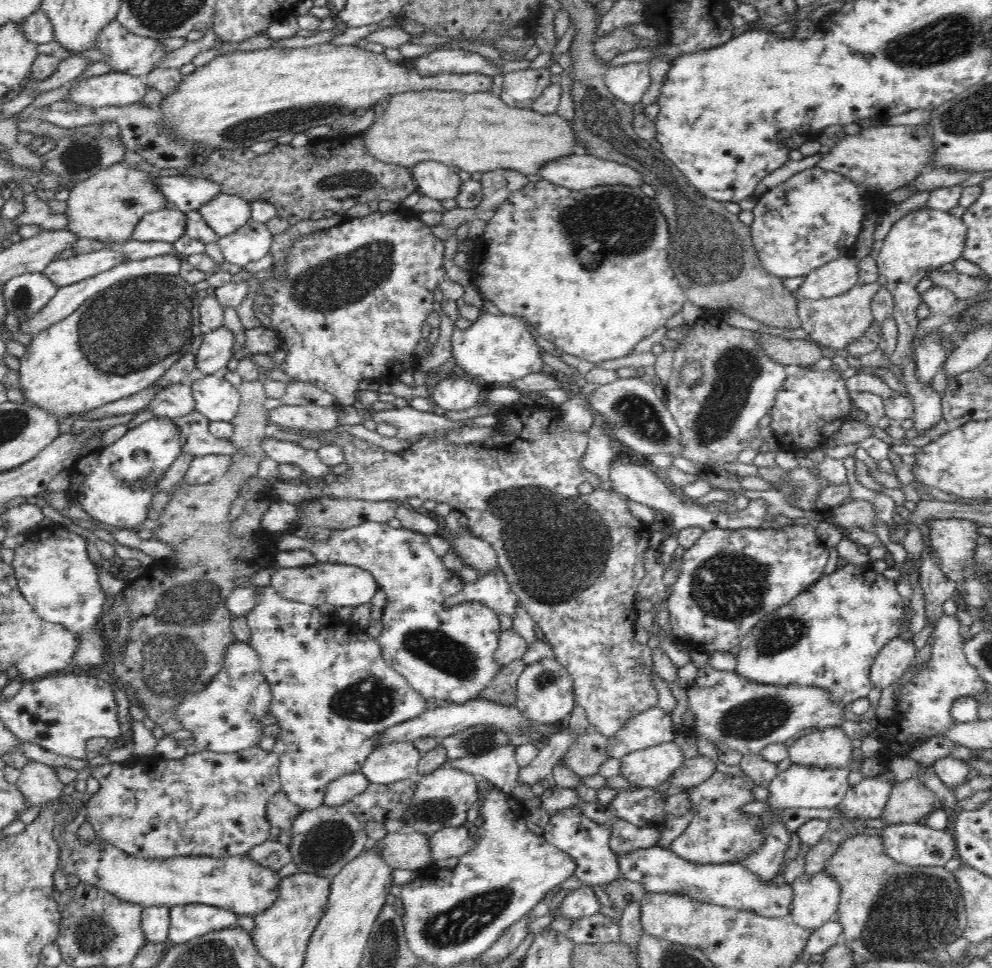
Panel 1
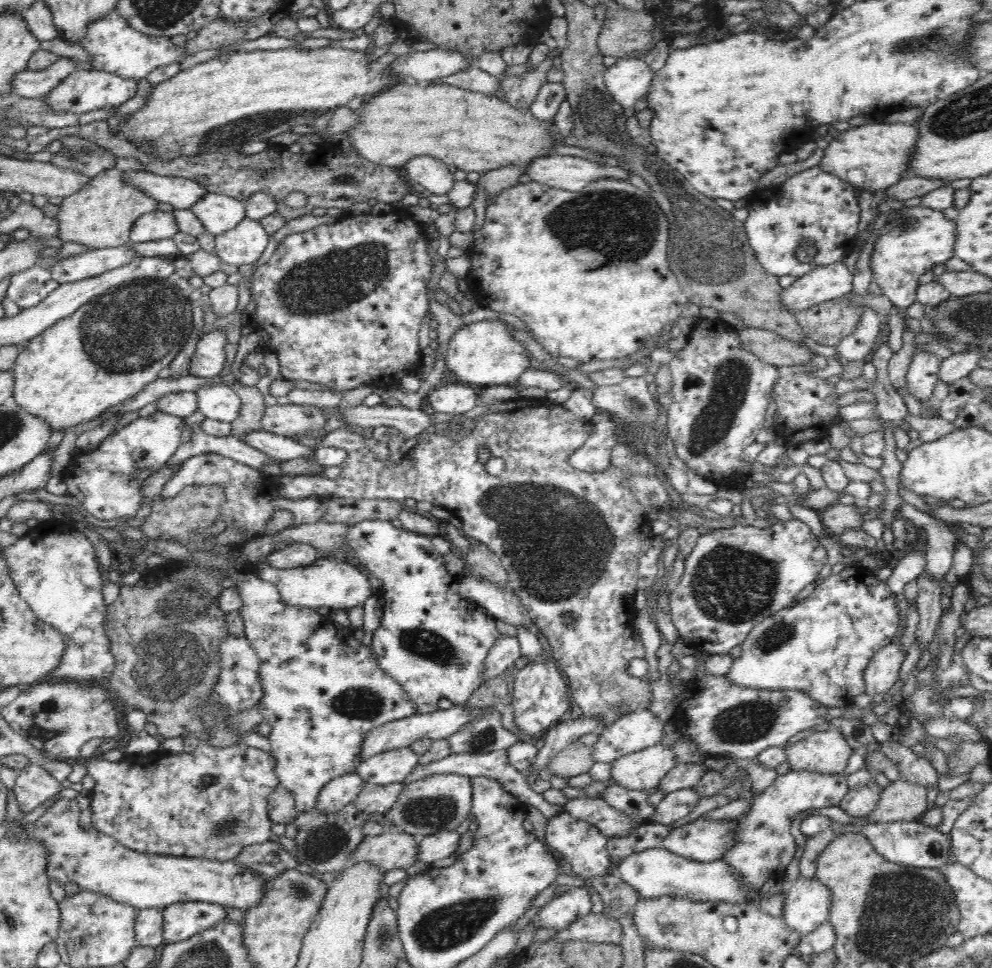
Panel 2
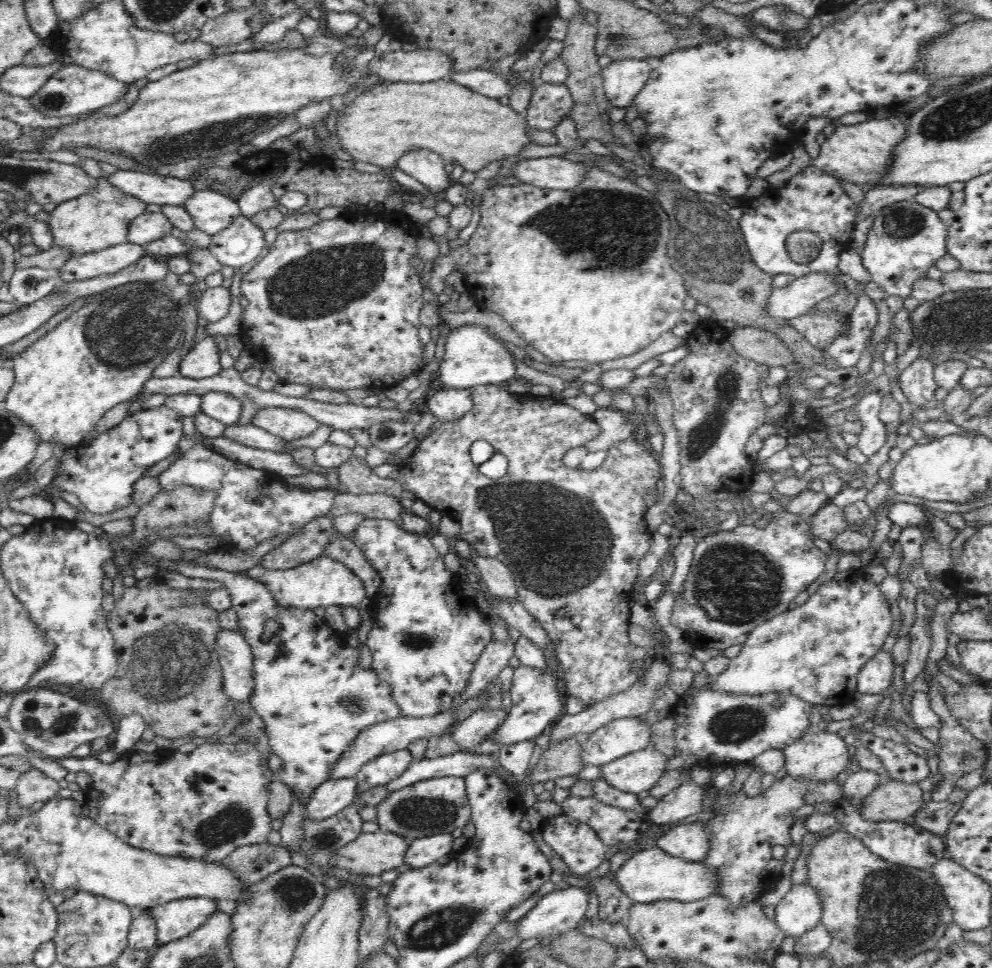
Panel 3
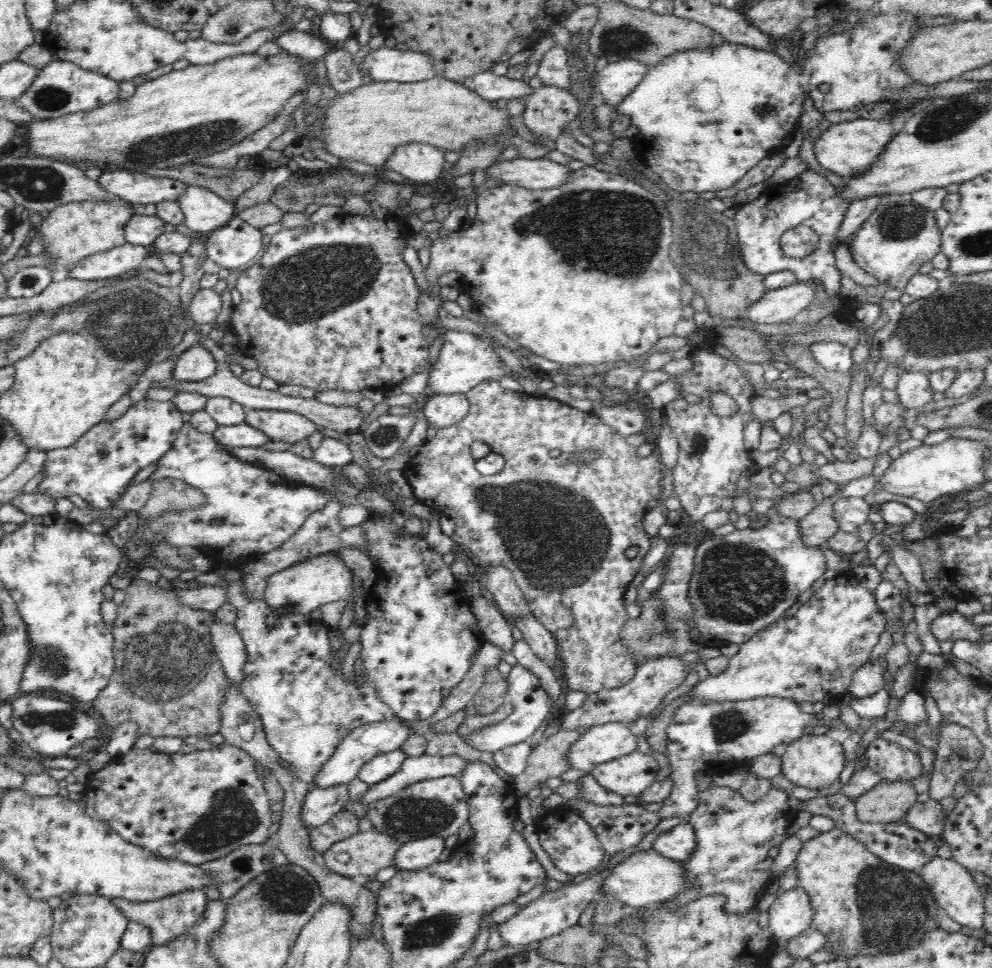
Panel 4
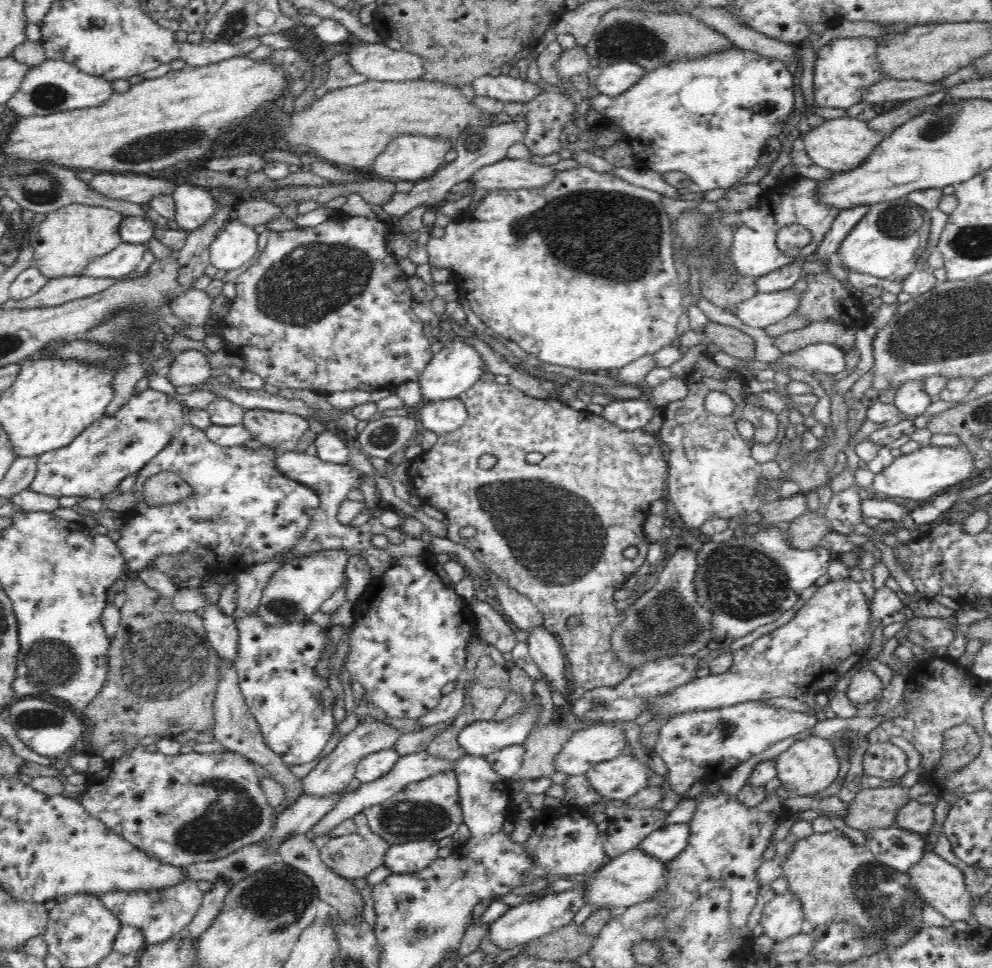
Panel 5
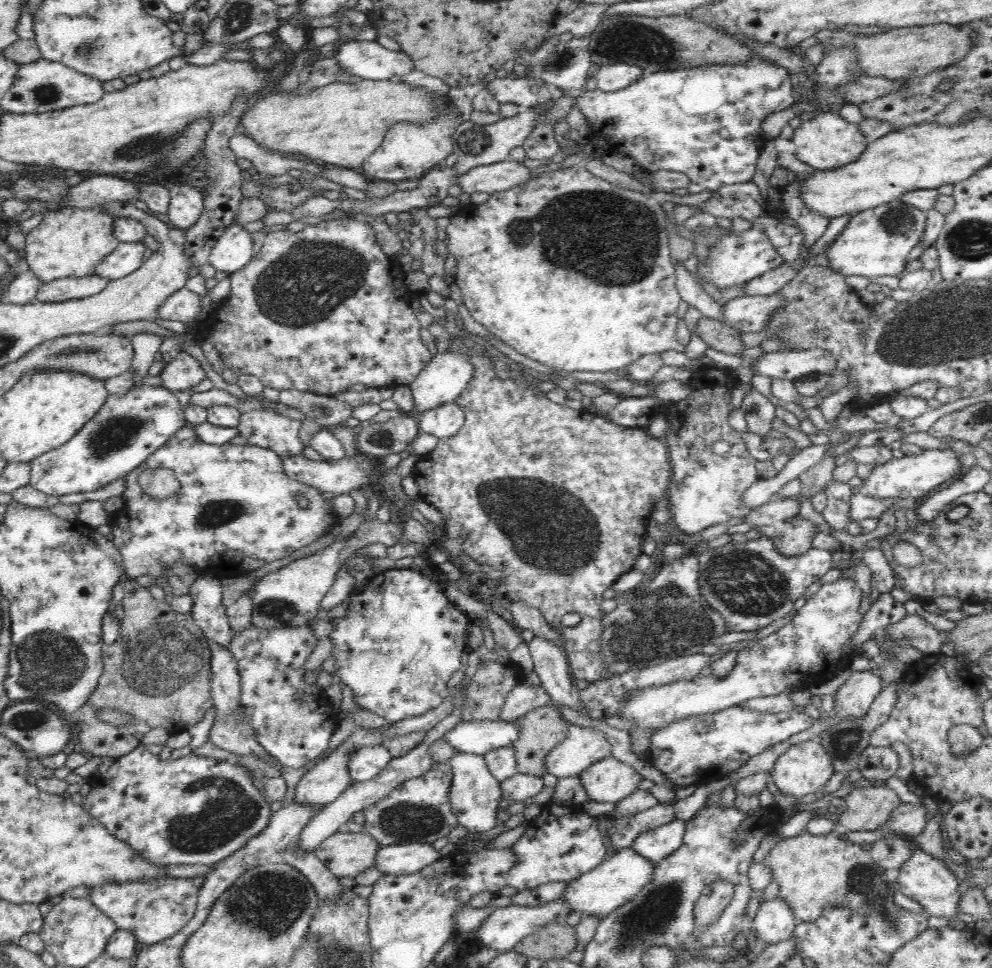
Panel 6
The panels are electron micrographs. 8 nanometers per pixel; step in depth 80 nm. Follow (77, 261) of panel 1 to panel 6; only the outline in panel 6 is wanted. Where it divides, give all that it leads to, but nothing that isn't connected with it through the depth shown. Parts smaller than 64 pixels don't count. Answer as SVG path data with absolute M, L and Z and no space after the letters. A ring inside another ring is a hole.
M142 241L123 242L118 245L94 270L92 274L109 280L124 278L142 266L146 246Z

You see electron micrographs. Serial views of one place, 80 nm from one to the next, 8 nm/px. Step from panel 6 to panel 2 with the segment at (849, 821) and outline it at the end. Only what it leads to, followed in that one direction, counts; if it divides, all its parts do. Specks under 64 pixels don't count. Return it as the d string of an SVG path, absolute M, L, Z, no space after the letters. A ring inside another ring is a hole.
M907 780L892 781L880 794L880 802L866 818L873 823L914 821L927 812L929 790Z

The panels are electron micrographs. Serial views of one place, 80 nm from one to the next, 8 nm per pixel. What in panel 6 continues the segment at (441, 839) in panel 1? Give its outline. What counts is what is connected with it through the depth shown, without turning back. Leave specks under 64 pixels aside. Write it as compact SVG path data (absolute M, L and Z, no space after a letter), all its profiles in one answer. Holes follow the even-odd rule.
M432 844L386 845L377 850L373 866L384 875L409 875L442 858L443 855Z

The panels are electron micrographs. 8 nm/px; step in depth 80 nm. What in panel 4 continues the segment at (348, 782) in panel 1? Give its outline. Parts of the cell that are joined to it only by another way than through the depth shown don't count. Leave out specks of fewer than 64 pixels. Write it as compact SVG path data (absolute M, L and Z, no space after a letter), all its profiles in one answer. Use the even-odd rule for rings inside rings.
M348 783L331 788L310 788L299 814L303 827L326 824L334 815L341 812L350 802Z

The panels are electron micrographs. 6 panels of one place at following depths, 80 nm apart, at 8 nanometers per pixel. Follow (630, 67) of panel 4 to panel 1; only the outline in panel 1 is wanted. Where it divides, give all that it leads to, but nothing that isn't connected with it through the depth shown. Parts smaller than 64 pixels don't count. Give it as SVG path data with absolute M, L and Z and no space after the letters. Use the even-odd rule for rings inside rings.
M630 62L622 66L610 66L605 73L605 84L617 100L632 106L638 104L651 84L650 64Z

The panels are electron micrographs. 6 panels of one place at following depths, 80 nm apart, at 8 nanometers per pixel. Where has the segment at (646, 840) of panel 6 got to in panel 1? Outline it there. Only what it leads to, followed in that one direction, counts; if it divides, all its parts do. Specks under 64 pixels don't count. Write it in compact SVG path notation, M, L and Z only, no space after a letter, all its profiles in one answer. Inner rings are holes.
M716 771L708 780L687 790L696 811L686 830L669 844L669 849L687 861L700 864L734 863L762 846L765 834L761 816L740 811L744 804L756 802L752 790L757 784L749 776L731 776Z

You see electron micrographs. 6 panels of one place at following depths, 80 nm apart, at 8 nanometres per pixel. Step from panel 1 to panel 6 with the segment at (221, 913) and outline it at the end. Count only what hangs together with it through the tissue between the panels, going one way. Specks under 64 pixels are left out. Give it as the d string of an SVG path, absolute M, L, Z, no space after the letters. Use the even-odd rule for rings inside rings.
M152 877L118 883L112 881L95 887L86 885L71 888L64 897L87 898L93 902L120 930L131 932L143 945L162 942L178 934L197 911L199 888L191 879L174 877Z

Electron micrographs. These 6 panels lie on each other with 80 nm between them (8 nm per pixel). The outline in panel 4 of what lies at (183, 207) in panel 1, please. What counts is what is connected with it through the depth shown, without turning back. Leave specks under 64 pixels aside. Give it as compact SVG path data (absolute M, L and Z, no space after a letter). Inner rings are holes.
M104 171L96 181L113 197L138 204L158 204L167 200L176 201L177 196L188 188L180 180L155 178L142 171Z

